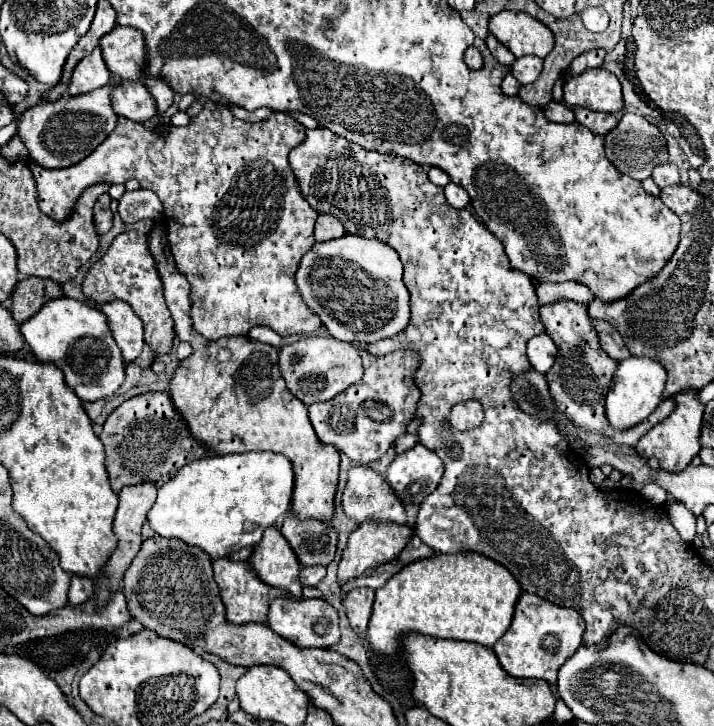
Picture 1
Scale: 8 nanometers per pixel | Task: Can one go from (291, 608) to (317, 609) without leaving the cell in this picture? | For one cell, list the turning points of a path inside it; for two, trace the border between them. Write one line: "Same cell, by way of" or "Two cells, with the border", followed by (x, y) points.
Same cell, by way of (304, 609)

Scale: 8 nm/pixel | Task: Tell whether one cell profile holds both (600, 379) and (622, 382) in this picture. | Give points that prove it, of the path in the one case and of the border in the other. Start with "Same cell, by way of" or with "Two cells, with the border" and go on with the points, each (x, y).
Two cells, with the border (618, 363), (617, 371), (614, 373), (613, 379), (611, 380), (611, 385), (606, 397), (605, 408), (606, 415), (609, 421)

